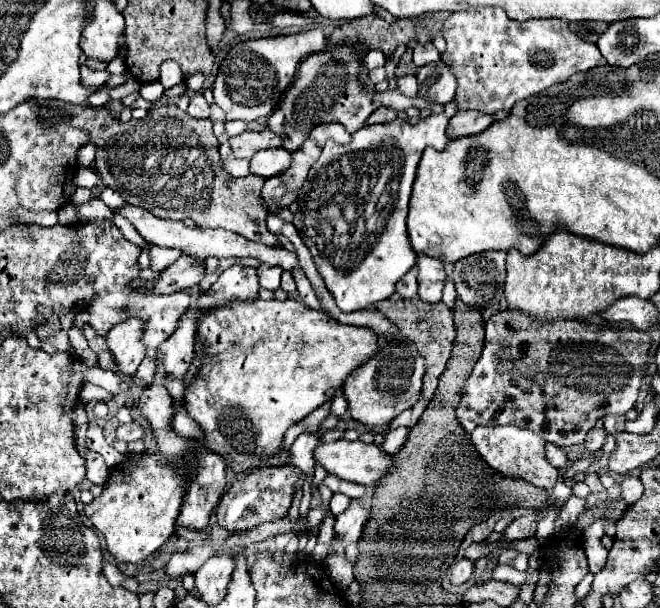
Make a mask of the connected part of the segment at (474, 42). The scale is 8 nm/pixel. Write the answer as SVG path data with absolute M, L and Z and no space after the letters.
M480 8L468 12L454 12L448 16L442 28L446 40L446 52L442 60L452 68L458 78L456 104L458 110L478 110L486 114L494 114L498 110L512 110L518 100L530 98L542 90L548 90L554 84L566 82L570 76L578 72L588 72L596 66L606 64L598 46L576 36L564 20L546 18L546 20L526 20L514 22L500 8Z

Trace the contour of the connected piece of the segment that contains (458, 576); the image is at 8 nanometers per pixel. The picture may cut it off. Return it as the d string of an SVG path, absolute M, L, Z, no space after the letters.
M466 558L456 562L454 568L452 568L452 584L460 586L460 584L468 582L470 576L472 576L472 568L474 568L474 564L470 560L466 560Z

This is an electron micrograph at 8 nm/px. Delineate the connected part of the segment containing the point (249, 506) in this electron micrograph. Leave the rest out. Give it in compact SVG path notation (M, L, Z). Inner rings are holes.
M282 466L282 468L264 468L264 470L254 470L248 476L244 476L242 480L234 482L220 498L220 504L216 506L216 520L222 528L226 528L228 532L236 532L238 530L246 530L252 528L256 524L262 522L272 522L278 518L284 518L292 498L294 498L294 490L298 480L304 474L294 468L294 466Z

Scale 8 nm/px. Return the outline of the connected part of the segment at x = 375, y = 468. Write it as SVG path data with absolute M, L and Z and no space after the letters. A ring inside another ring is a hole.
M334 440L334 442L320 442L314 448L314 464L322 466L328 474L338 476L342 480L350 480L356 484L364 484L364 486L372 486L376 484L386 470L392 464L392 456L380 452L380 448L376 444L364 444L360 440L350 442L350 440Z

